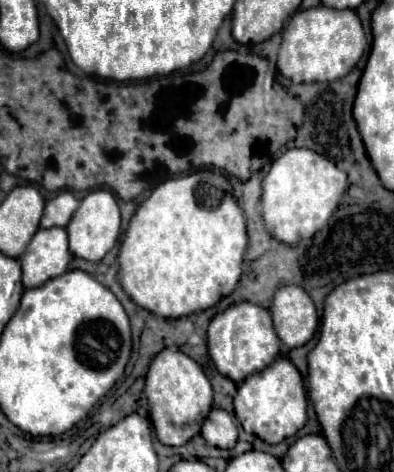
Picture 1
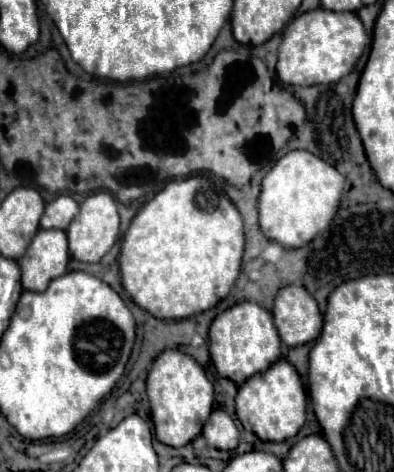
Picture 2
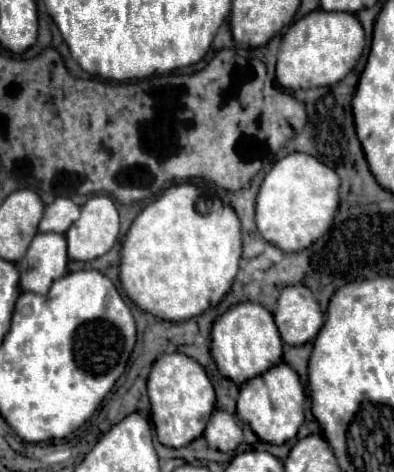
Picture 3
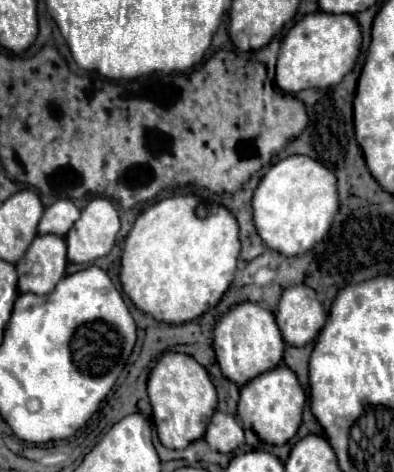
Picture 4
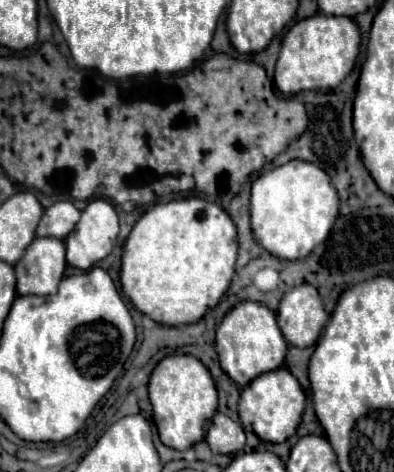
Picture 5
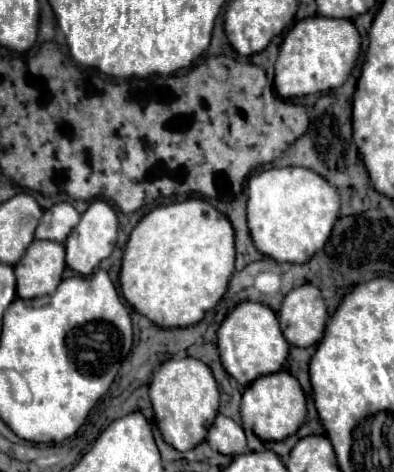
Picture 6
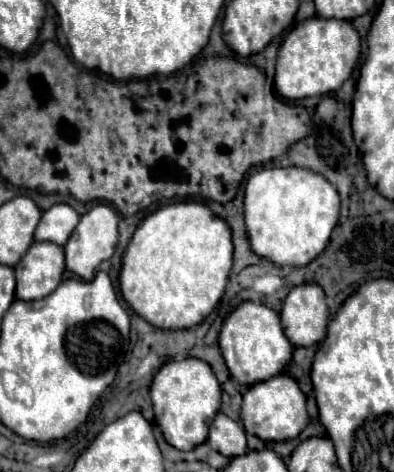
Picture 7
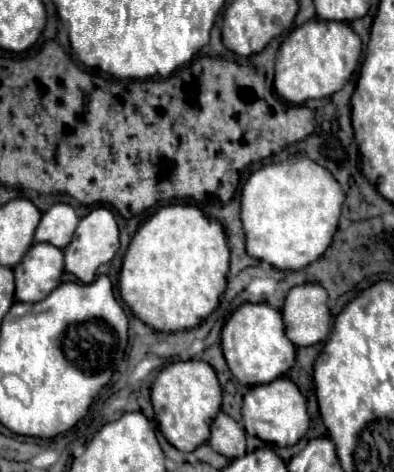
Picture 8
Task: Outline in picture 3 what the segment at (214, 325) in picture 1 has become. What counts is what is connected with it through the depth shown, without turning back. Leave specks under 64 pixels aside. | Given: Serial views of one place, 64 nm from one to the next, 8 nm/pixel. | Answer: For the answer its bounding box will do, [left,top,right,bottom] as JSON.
[210,302,282,386]

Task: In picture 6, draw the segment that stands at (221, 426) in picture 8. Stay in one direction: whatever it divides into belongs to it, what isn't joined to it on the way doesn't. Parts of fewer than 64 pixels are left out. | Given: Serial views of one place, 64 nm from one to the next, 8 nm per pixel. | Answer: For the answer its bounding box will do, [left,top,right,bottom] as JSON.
[206,414,246,454]

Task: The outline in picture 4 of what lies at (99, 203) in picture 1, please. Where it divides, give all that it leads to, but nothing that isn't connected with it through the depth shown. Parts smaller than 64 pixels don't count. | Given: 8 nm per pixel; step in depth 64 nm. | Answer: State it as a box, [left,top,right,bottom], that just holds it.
[66,198,120,264]

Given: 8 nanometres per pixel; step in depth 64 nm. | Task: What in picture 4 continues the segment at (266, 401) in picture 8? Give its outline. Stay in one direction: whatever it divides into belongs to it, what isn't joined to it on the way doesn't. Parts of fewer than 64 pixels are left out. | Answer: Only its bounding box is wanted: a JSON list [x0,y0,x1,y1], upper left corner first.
[238,366,306,444]

